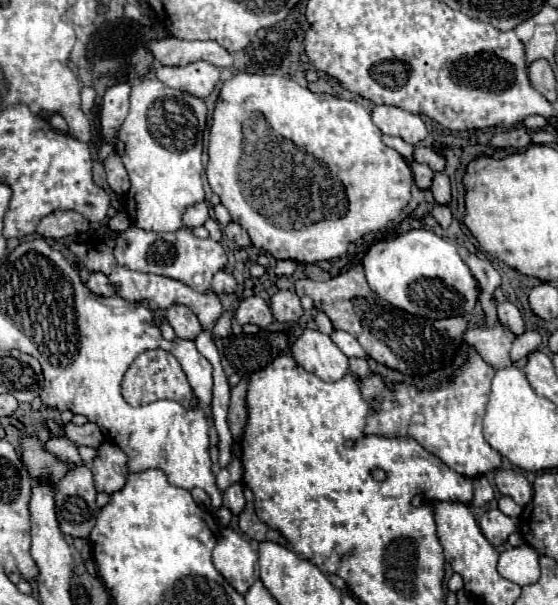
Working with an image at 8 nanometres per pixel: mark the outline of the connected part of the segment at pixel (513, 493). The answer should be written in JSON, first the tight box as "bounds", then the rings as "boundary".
{"bounds":[495,470,533,506],"boundary":[[[497,470],[495,472],[495,484],[497,484],[501,494],[511,496],[519,506],[527,506],[529,500],[533,498],[531,482],[515,470]]]}

